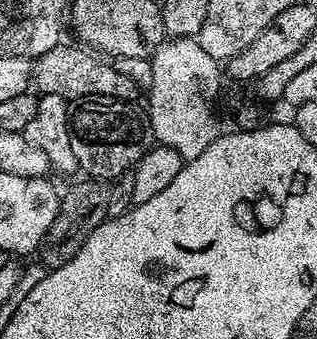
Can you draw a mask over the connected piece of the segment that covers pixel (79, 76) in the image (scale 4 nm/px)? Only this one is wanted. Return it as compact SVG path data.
M75 46L76 48L64 47L54 47L46 54L35 57L32 84L37 93L58 94L69 102L79 102L85 98L126 100L129 102L137 99L135 97L138 95L136 84L130 82L130 78L126 78L126 74L118 74L115 63L104 58L97 58L80 46Z

